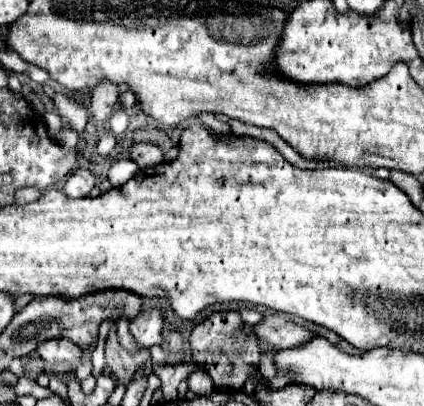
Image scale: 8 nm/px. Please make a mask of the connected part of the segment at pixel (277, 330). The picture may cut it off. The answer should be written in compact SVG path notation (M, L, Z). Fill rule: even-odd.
M279 315L265 317L263 323L255 325L255 335L259 335L259 341L269 343L273 351L285 351L301 347L303 343L309 343L315 339L315 333L309 331L303 325L297 325L293 321L287 321Z

